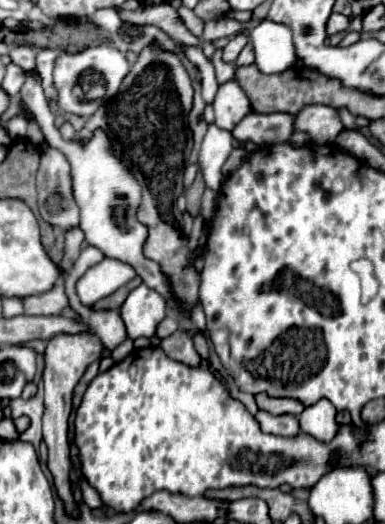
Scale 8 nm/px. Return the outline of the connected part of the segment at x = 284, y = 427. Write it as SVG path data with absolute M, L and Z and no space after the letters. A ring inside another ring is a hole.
M260 410L256 414L256 420L260 424L260 428L268 434L278 434L278 436L296 436L300 434L300 426L298 426L298 418L292 414L282 414L282 416L274 416L270 412Z

